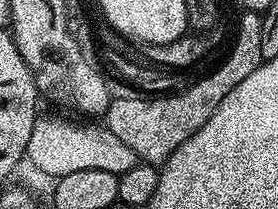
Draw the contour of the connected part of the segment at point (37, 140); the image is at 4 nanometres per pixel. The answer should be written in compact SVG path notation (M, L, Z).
M55 116L36 117L33 131L29 134L25 158L35 167L59 179L80 170L104 170L115 175L131 170L141 161L123 140L115 136L106 126L89 126L87 122L77 124Z

